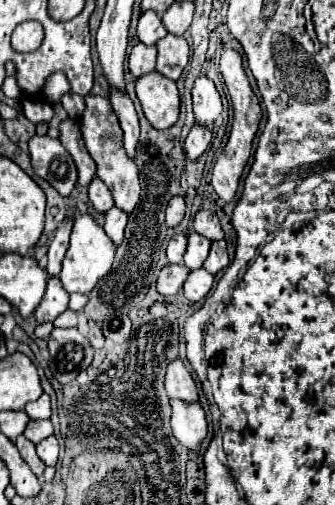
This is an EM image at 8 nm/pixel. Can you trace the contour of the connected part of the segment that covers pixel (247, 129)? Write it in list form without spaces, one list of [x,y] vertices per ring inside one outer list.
[[[226,49],[220,57],[220,73],[224,77],[224,83],[228,87],[228,95],[232,99],[232,109],[234,109],[234,121],[232,121],[232,131],[230,131],[230,139],[228,145],[224,149],[224,153],[218,157],[214,169],[212,169],[212,187],[214,191],[220,195],[220,199],[224,199],[226,203],[234,199],[238,185],[240,185],[240,177],[242,171],[250,159],[250,151],[252,151],[252,141],[256,137],[260,119],[262,119],[262,109],[258,103],[258,97],[254,95],[250,81],[246,77],[246,71],[242,67],[242,55],[234,49]]]

